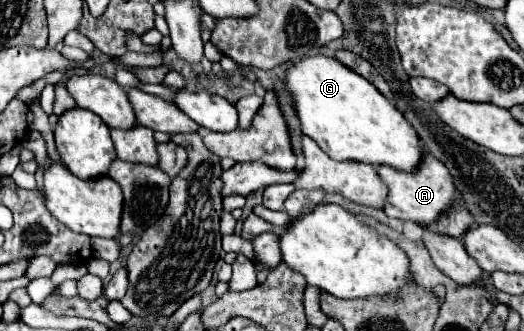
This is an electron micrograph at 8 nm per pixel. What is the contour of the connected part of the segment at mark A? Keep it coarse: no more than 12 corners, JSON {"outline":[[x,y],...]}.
{"outline":[[430,153],[414,171],[376,165],[388,217],[430,225],[458,197]]}

